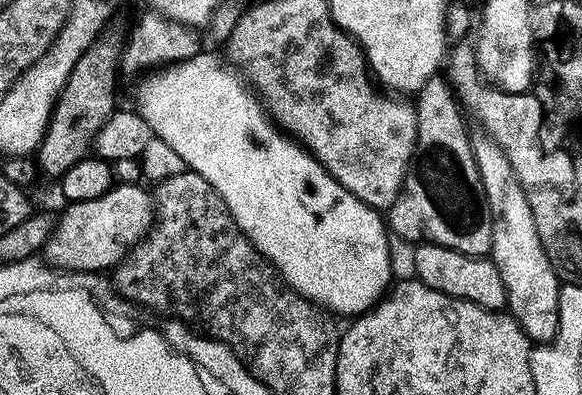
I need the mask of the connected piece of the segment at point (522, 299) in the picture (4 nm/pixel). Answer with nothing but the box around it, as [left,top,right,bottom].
[472,136,561,344]

